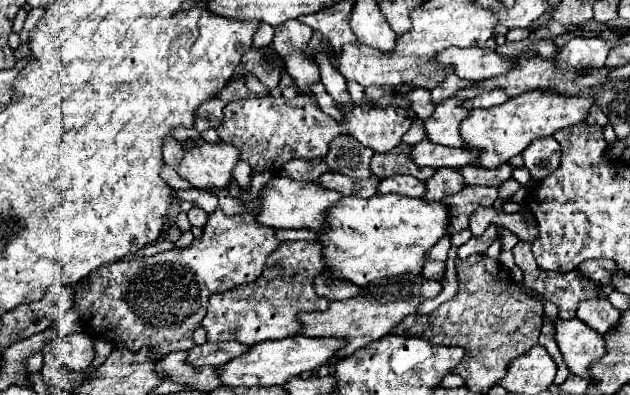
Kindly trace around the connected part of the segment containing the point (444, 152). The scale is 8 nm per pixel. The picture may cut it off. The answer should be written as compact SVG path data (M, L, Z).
M421 141L411 147L411 159L419 167L465 167L475 165L481 157L481 151L473 149L453 149L453 147L441 147L431 141Z

